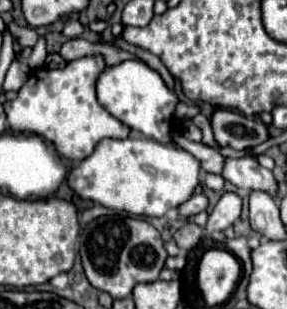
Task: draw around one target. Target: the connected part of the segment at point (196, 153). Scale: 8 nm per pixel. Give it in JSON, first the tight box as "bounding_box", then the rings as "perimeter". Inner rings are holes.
{"bounding_box":[171,129,225,173],"perimeter":[[[174,129],[171,137],[175,144],[185,149],[185,151],[192,153],[194,157],[197,157],[197,159],[201,161],[203,171],[221,173],[221,169],[223,169],[223,165],[225,165],[225,157],[223,157],[217,149],[211,149],[211,147],[207,147],[207,145],[202,142],[190,141],[179,129]]]}

